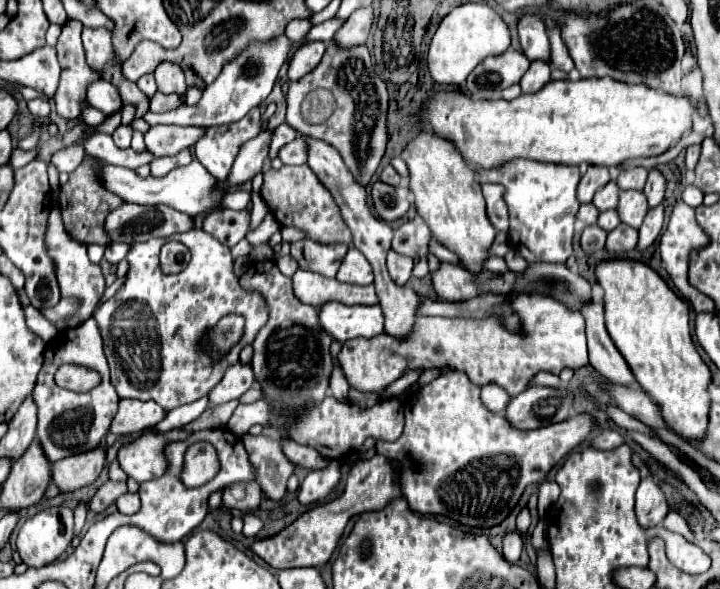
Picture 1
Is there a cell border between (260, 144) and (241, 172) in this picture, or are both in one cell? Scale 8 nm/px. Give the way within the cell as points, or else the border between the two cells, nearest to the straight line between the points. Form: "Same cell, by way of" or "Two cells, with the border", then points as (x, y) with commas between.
Same cell, by way of (241, 167)

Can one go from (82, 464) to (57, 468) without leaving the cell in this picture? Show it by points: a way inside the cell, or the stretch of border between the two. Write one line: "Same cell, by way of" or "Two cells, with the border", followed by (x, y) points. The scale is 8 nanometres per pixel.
Same cell, by way of (69, 462)

